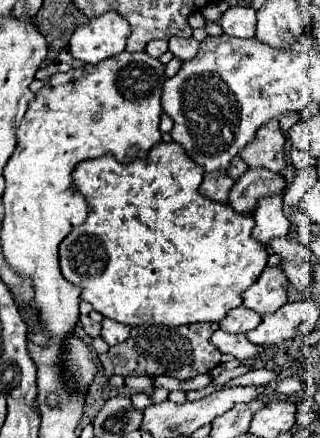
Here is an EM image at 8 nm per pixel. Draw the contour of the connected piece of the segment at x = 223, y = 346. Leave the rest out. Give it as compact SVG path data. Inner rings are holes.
M214 331L214 337L210 337L210 343L216 345L222 353L232 353L236 359L246 361L252 357L258 357L262 353L262 347L254 347L246 335L242 333L226 333L226 331Z

